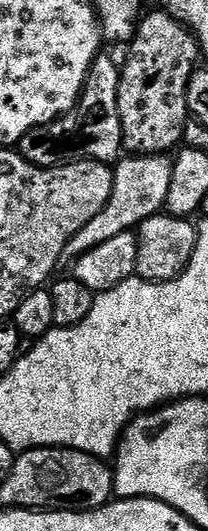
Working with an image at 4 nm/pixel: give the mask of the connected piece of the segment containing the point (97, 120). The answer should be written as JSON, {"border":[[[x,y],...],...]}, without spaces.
{"border":[[[108,52],[98,53],[93,61],[91,71],[85,80],[85,89],[73,112],[65,114],[58,121],[52,121],[50,125],[40,125],[38,129],[32,129],[19,143],[19,152],[29,164],[38,165],[44,169],[51,169],[55,165],[64,165],[70,161],[103,161],[113,163],[123,153],[123,127],[119,123],[119,79],[121,78],[121,65],[113,57],[108,57]]]}

